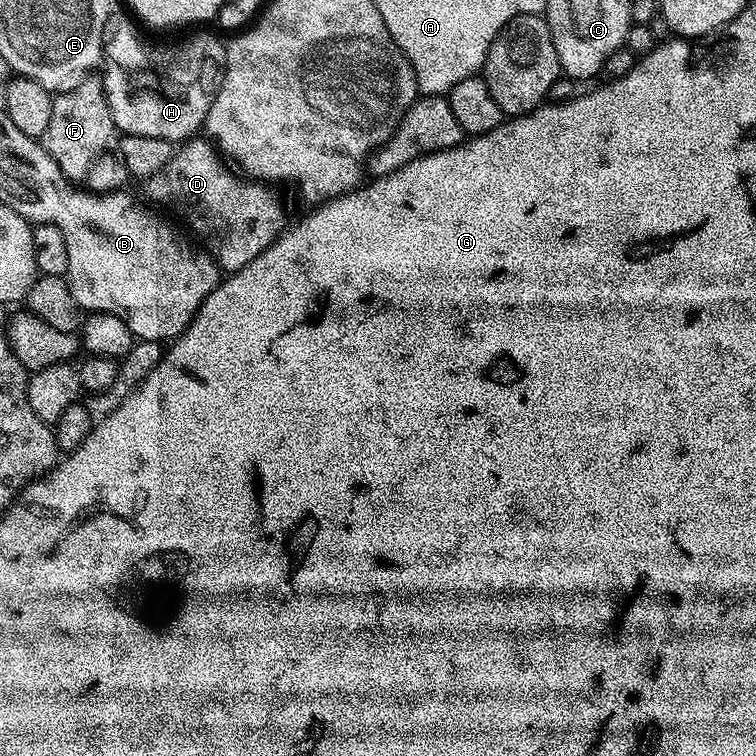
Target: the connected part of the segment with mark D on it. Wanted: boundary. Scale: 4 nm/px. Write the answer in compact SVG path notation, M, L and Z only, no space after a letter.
M200 139L181 143L172 160L166 162L158 174L143 181L143 195L153 205L165 204L173 208L204 239L202 244L208 255L225 273L231 274L254 262L258 254L275 242L286 226L284 212L279 202L264 189L267 187L244 178L238 180L216 158L218 154L213 145Z

